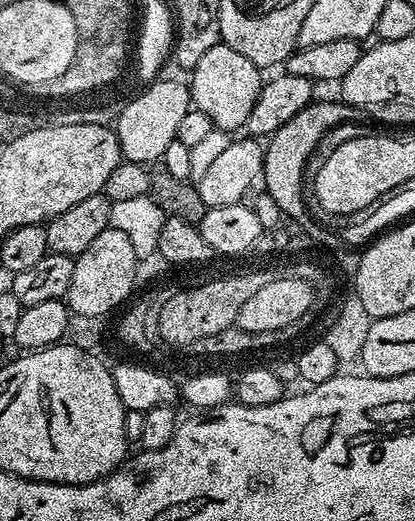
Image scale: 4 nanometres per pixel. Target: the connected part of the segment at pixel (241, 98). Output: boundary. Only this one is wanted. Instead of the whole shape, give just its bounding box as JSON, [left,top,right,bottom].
[190,41,260,131]

